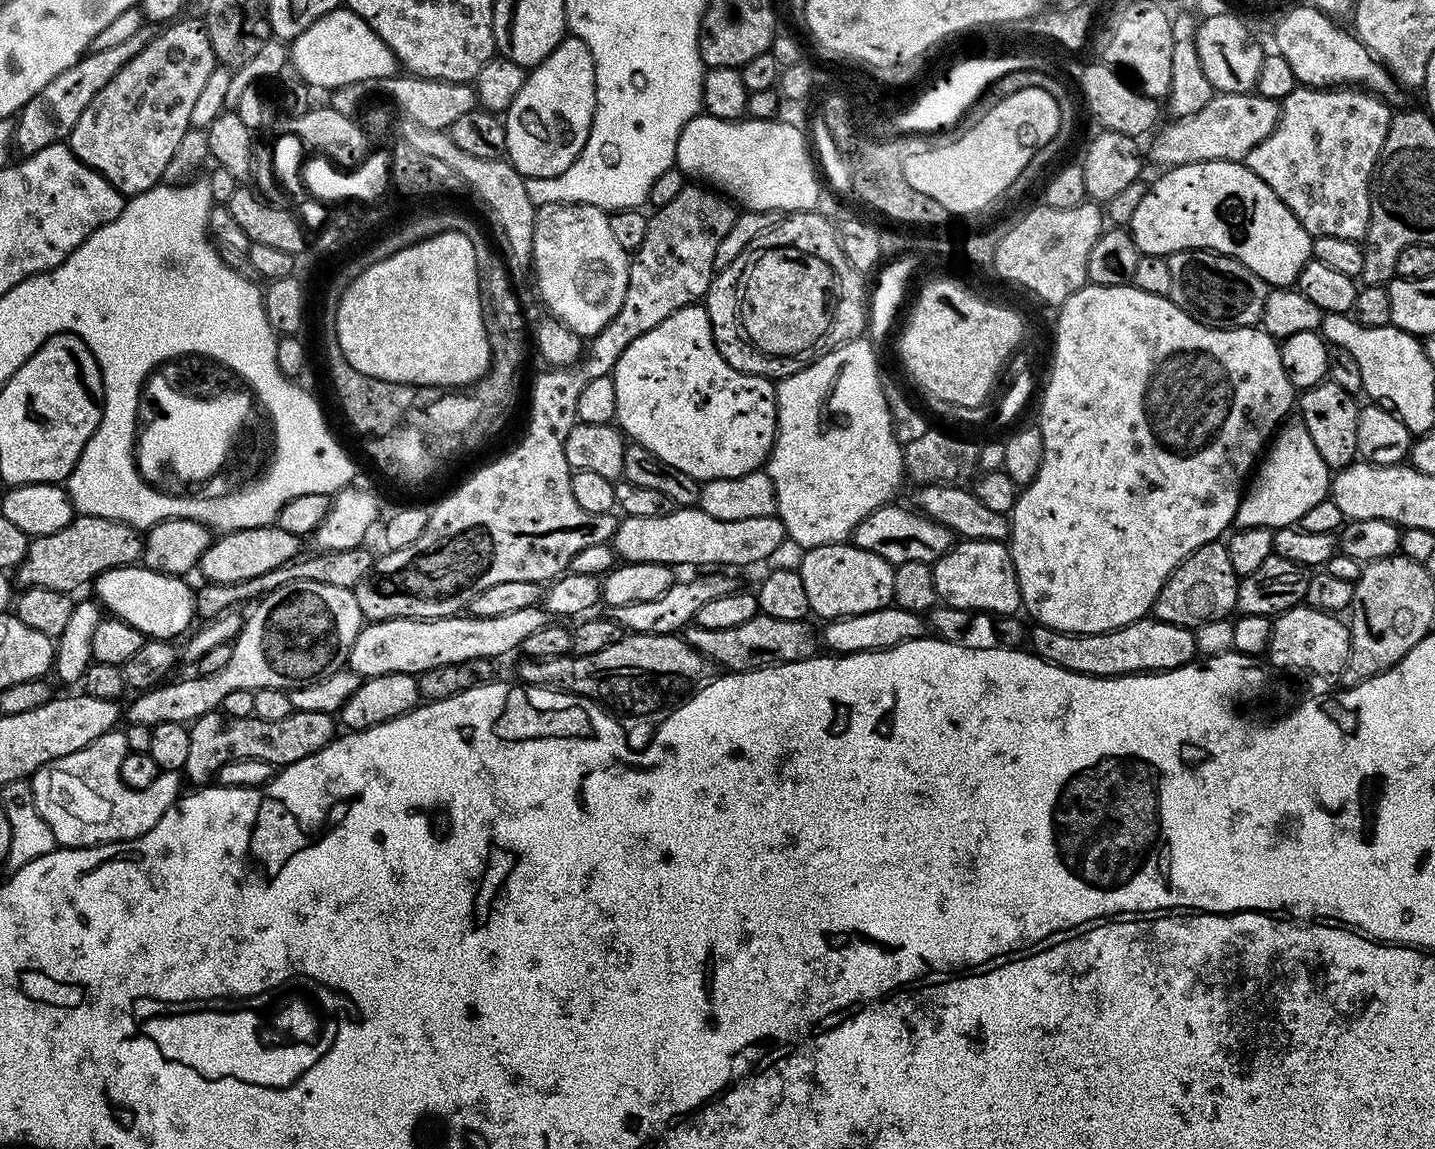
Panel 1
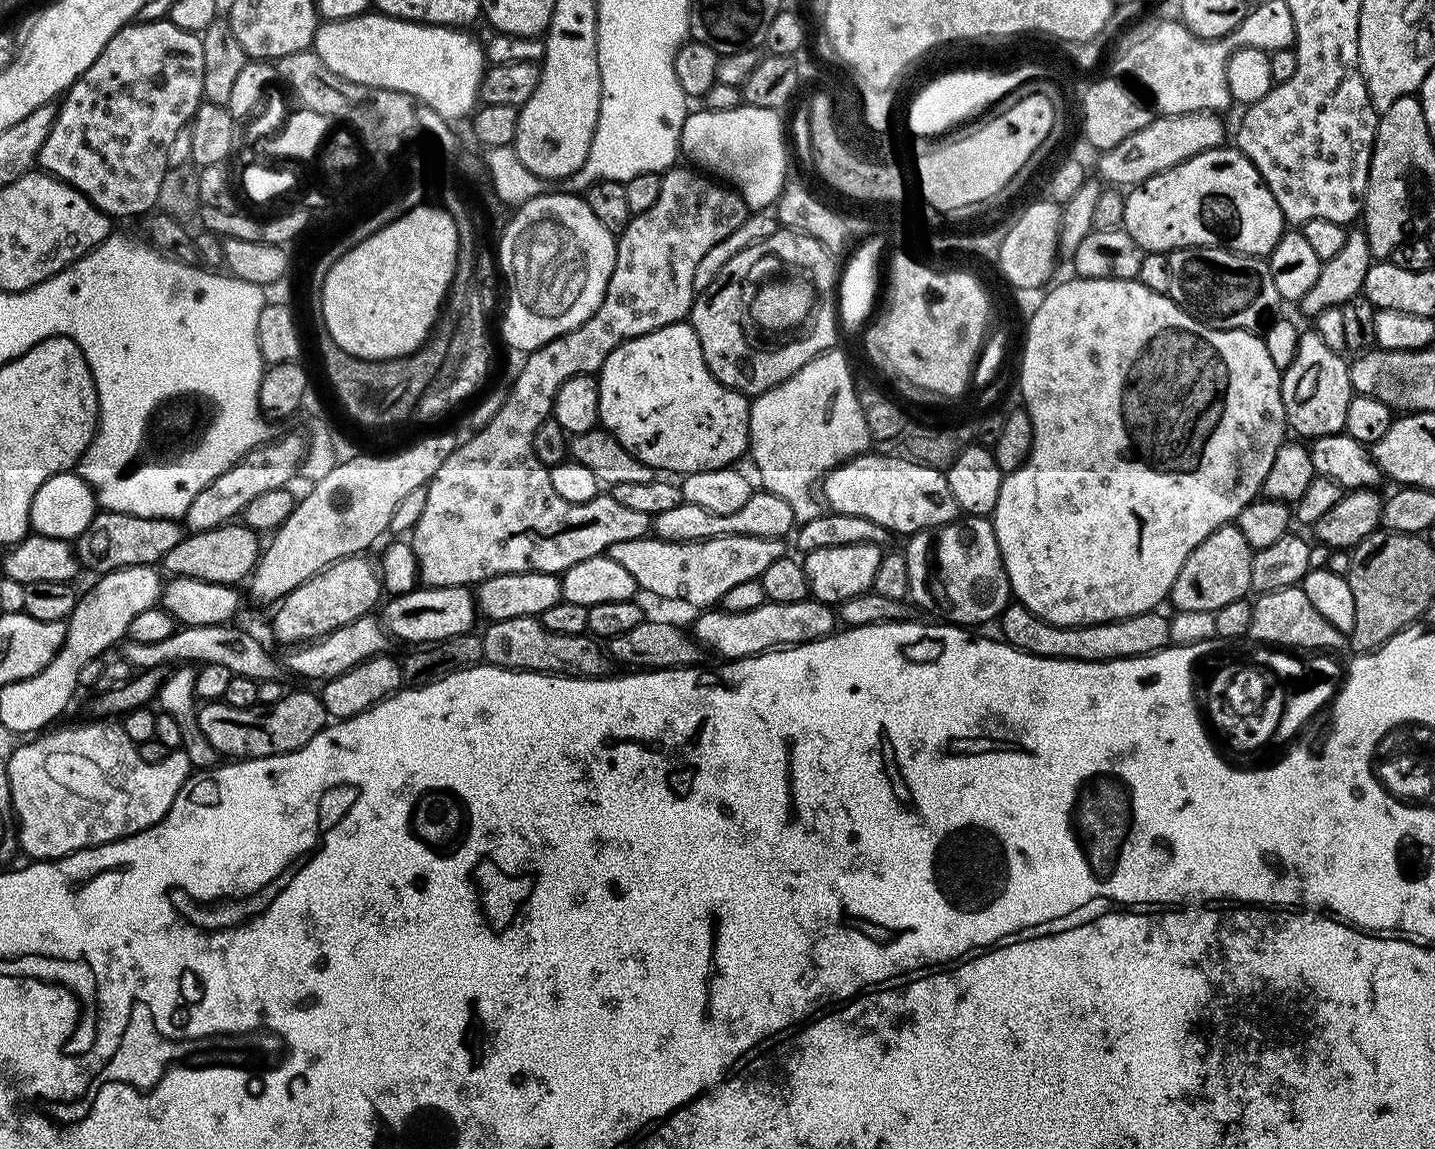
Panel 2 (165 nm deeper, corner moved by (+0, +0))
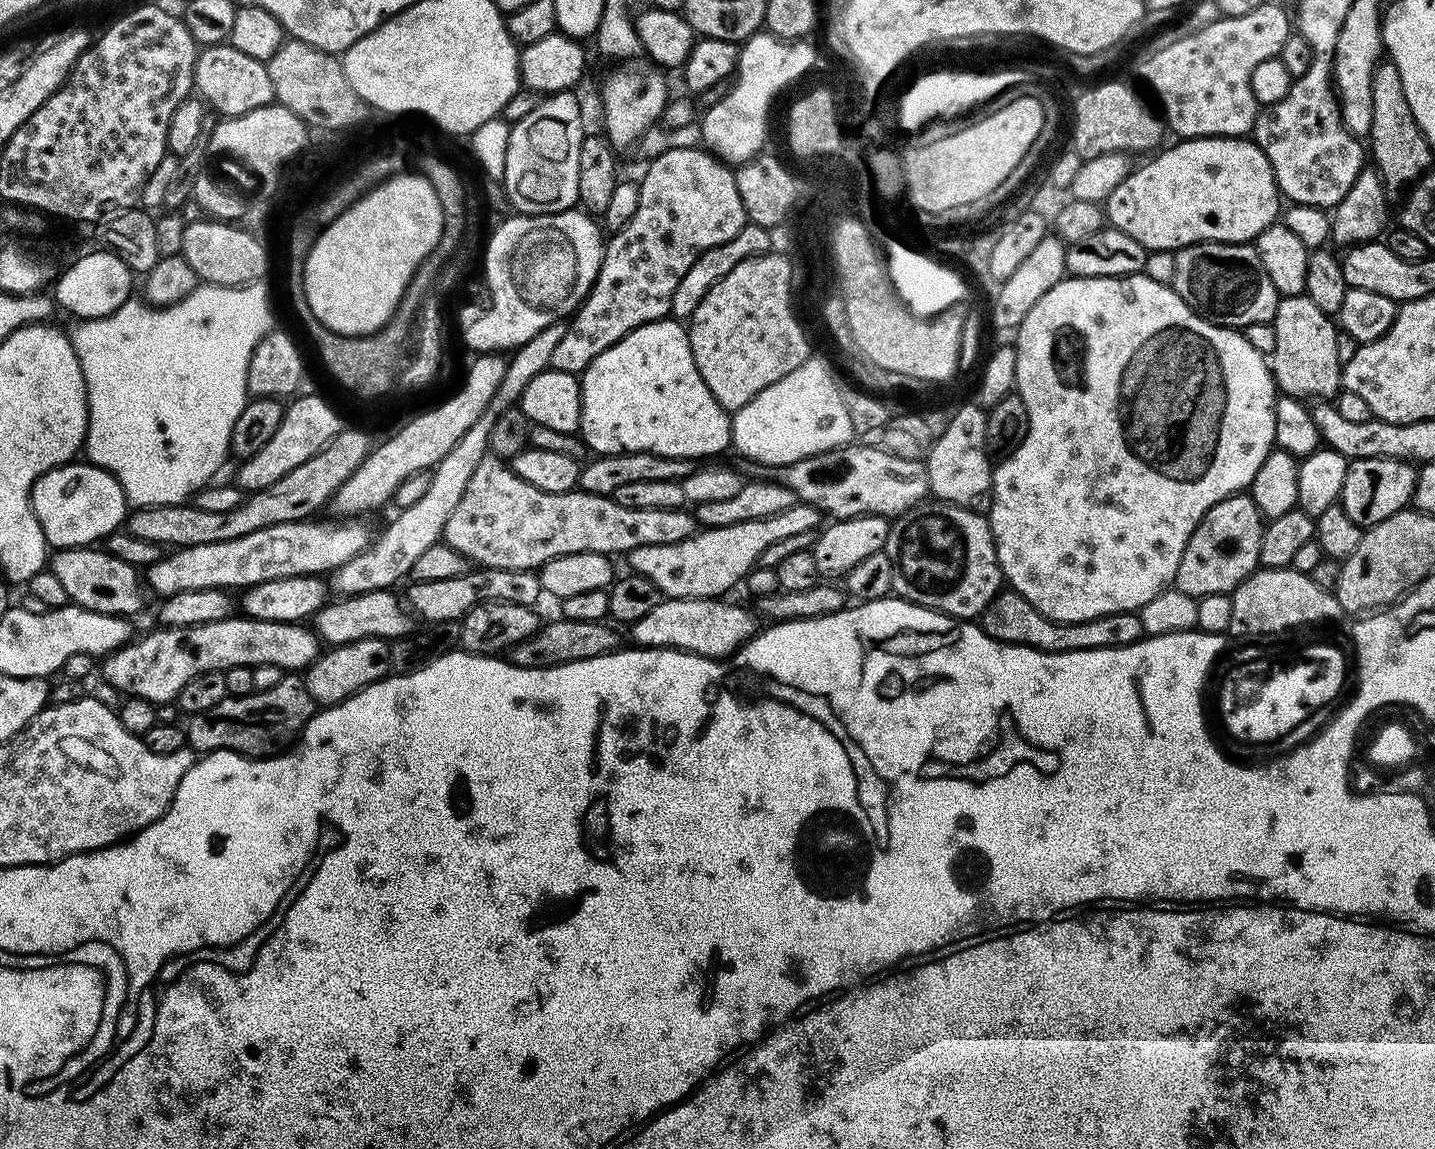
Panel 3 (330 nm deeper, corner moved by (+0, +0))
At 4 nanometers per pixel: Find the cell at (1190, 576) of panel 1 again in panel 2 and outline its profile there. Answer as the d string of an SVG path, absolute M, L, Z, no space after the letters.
M1235 523L1224 524L1210 538L1206 538L1182 562L1182 570L1178 570L1178 578L1174 578L1174 586L1170 593L1170 604L1176 612L1186 610L1206 610L1217 612L1222 606L1230 606L1230 602L1245 599L1252 592L1250 586L1250 562L1253 548L1250 542L1238 530Z

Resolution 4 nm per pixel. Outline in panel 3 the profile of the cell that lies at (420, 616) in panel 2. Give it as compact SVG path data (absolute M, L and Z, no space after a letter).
M395 591L363 592L357 596L345 596L325 603L314 617L314 631L325 645L349 644L362 638L380 637L393 641L400 636L409 636L414 631L414 617L407 607L395 596Z

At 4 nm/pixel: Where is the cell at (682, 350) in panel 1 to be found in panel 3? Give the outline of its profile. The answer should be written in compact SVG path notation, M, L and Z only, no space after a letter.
M665 318L642 326L622 338L610 350L602 350L582 374L582 418L579 437L593 453L601 456L623 452L649 452L666 458L690 458L703 461L703 456L716 456L729 451L732 442L732 416L710 394L710 386L698 374L688 341L688 329L679 319Z

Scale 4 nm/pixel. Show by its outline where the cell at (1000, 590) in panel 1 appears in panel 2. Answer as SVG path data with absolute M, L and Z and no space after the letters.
M960 518L935 529L933 536L936 537L931 540L928 532L914 532L902 548L906 570L910 570L911 603L928 612L937 608L947 623L957 626L995 621L1010 603L1010 589L991 519Z

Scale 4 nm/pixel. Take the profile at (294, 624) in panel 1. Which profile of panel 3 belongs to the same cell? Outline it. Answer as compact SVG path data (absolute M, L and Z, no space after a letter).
M557 322L546 326L530 342L521 344L519 348L511 353L506 368L506 374L502 374L502 384L498 386L498 392L492 399L492 407L488 408L458 442L437 462L432 472L432 481L430 490L419 500L415 506L399 509L395 514L396 517L385 526L380 532L380 537L373 539L368 547L363 548L350 562L343 564L341 568L335 568L330 574L330 588L336 591L337 597L357 596L363 592L382 592L391 589L392 584L399 582L403 576L407 577L412 571L414 562L430 546L441 543L444 527L458 502L462 502L462 494L466 494L470 474L478 470L478 462L482 462L486 453L489 451L488 439L492 433L494 422L500 413L508 408L513 407L519 401L520 395L530 386L530 381L538 378L538 374L549 371L554 358L554 349L557 348L558 342L562 342L562 334L566 334L568 329L567 323Z

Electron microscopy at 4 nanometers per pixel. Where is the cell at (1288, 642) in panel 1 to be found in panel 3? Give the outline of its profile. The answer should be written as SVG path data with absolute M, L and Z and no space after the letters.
M1260 568L1251 572L1231 593L1232 609L1228 632L1236 638L1260 638L1263 632L1284 632L1303 624L1341 619L1345 615L1331 587L1319 585L1311 575L1294 568Z

